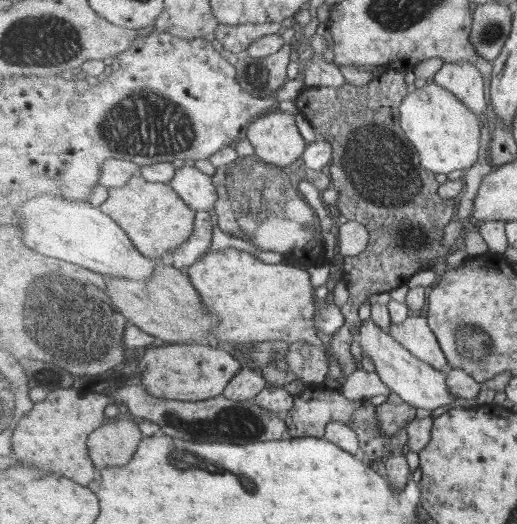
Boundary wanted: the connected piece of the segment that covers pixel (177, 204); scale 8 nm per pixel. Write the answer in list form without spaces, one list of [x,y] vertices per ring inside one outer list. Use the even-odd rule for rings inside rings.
[[[139,172],[126,185],[107,188],[108,195],[98,208],[122,225],[133,245],[152,260],[179,247],[194,232],[196,210],[192,209],[171,184],[148,182]]]

